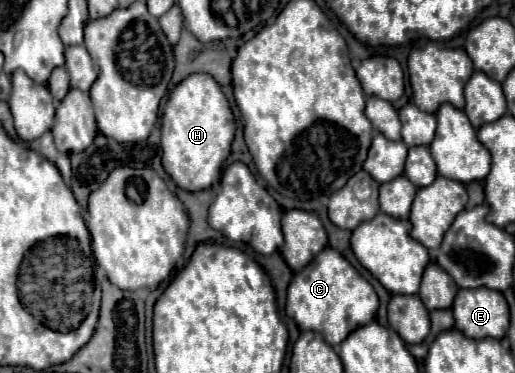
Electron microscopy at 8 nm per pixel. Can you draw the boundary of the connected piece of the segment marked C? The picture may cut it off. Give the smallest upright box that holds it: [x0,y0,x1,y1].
[286,247,378,345]

